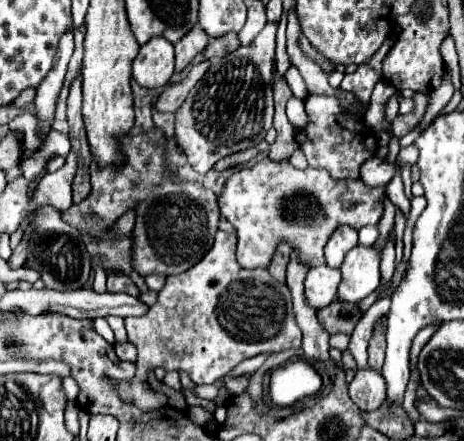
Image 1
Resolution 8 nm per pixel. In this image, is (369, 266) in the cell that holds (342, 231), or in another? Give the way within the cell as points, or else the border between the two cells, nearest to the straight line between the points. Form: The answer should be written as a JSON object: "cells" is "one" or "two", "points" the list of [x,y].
{"cells":"two","points":[[340,269],[341,265],[343,264],[343,261],[345,260],[345,255],[351,249],[353,249],[353,247],[356,247],[356,244],[358,244]]}

